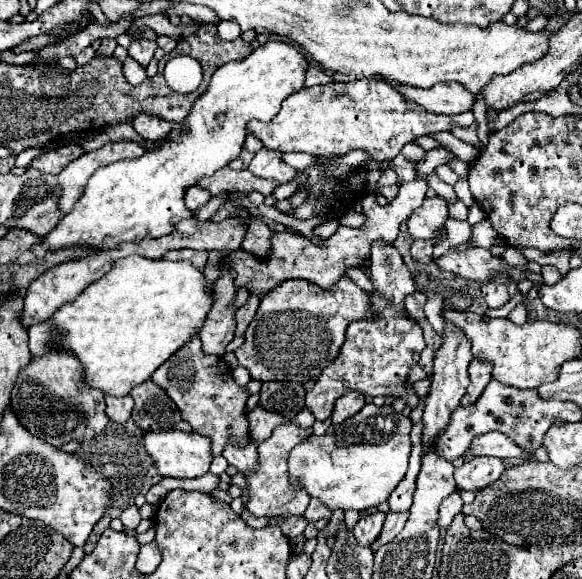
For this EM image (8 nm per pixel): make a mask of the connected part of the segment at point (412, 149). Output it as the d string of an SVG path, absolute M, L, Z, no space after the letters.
M405 144L403 150L401 150L401 154L403 154L407 160L411 160L411 162L419 162L419 160L423 160L425 150L423 150L421 146L417 146L417 144Z

